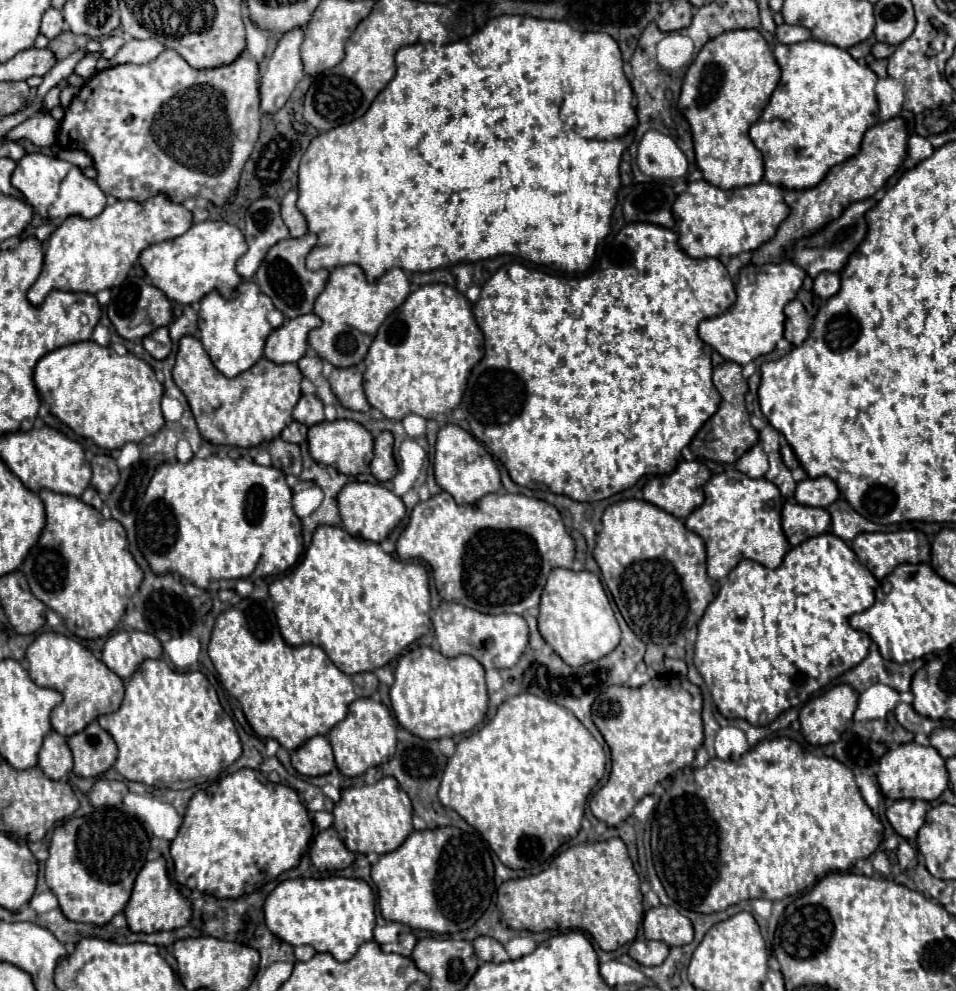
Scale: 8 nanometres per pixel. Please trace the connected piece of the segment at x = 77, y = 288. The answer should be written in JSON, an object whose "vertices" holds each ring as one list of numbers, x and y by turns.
{"vertices":[[162,194,142,204,134,200,120,200,114,206,106,206,102,214,92,220,70,216,52,232,46,244,42,272,28,290,28,300,32,306,40,306,52,290,96,294,100,290,114,288,122,284,146,246,182,236,190,224,192,214,180,204,170,204,170,200]]}

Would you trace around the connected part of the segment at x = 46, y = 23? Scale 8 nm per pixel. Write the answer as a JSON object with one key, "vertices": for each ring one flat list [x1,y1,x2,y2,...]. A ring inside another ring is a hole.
{"vertices":[[48,8,46,14,42,16,42,28,40,28,40,32,42,32,48,40,52,40,52,38,56,38,62,30,64,30,62,12,56,10,56,8]]}

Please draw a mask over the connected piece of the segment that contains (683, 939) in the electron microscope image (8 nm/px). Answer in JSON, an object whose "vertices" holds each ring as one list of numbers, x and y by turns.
{"vertices":[[674,905,650,908,644,916,644,934,648,940,662,940,668,946,684,946,694,938,692,922]]}

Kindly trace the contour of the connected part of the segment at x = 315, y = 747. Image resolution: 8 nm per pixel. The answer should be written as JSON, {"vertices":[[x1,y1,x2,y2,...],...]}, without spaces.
{"vertices":[[314,736,292,752,292,766,304,776,324,776,332,772,334,756,330,742,324,736]]}

